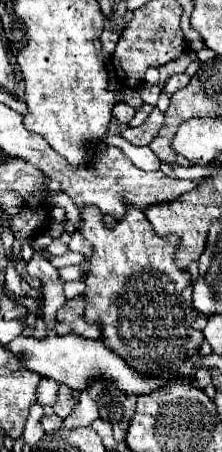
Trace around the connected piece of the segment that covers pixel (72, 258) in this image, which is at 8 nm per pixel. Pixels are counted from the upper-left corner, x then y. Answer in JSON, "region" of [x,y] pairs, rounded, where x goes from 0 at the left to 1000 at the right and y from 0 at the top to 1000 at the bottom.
{"region":[[[302,555],[293,564],[266,564],[266,569],[230,569],[221,582],[239,591],[293,591],[293,586],[365,586],[374,582],[374,564],[365,560],[329,560],[329,555]]]}

